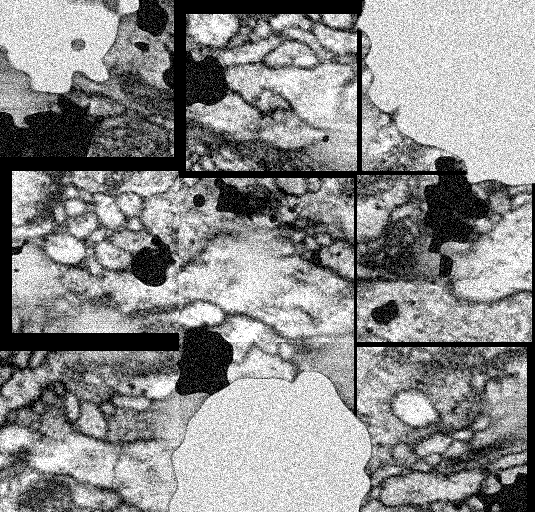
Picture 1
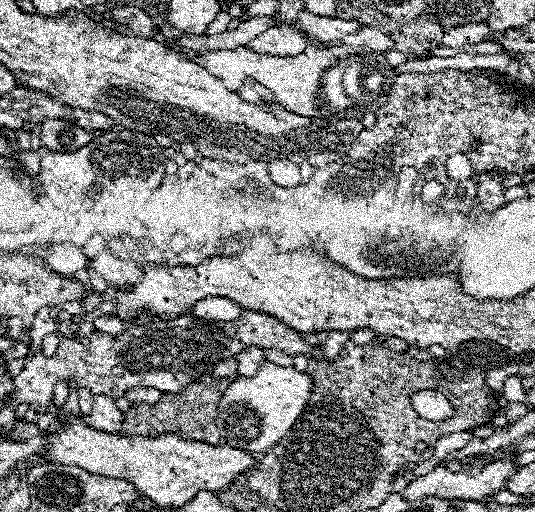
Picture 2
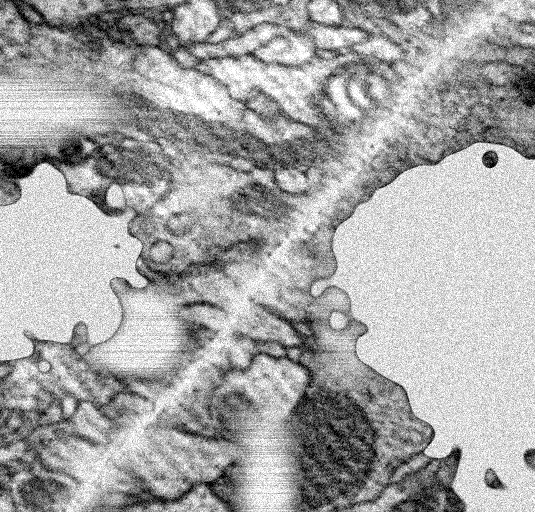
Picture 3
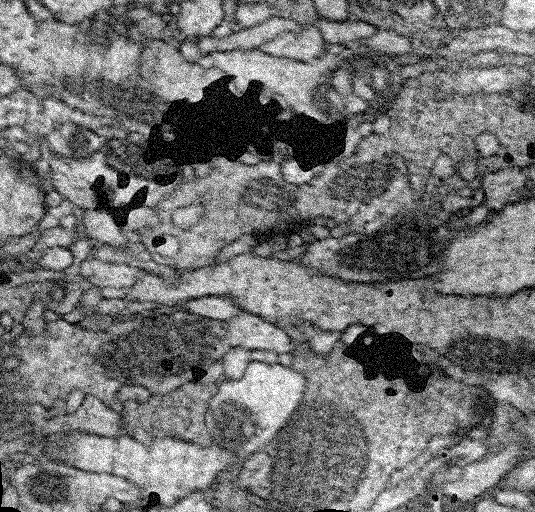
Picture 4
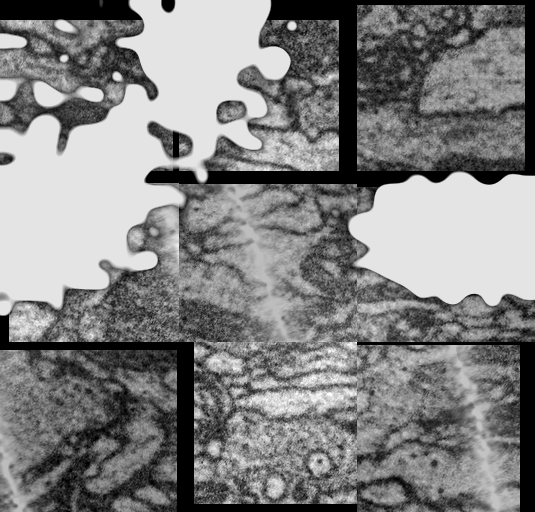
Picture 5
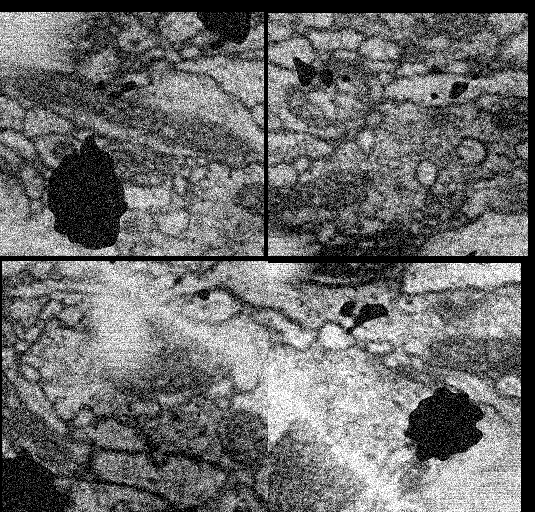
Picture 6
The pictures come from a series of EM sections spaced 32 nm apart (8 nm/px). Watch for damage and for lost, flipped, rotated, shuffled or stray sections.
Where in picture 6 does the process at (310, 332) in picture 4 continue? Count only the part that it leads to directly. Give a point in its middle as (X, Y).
(299, 339)

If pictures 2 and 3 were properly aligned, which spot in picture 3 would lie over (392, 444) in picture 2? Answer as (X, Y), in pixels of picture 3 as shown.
(387, 436)

